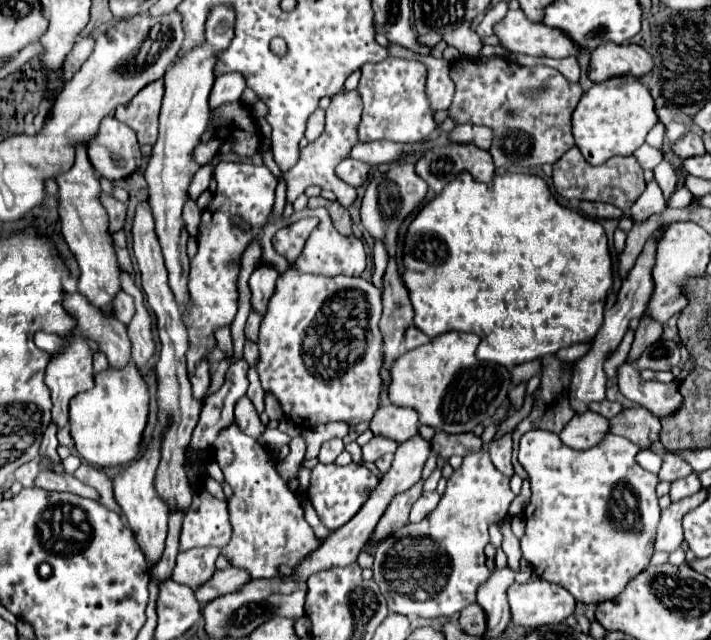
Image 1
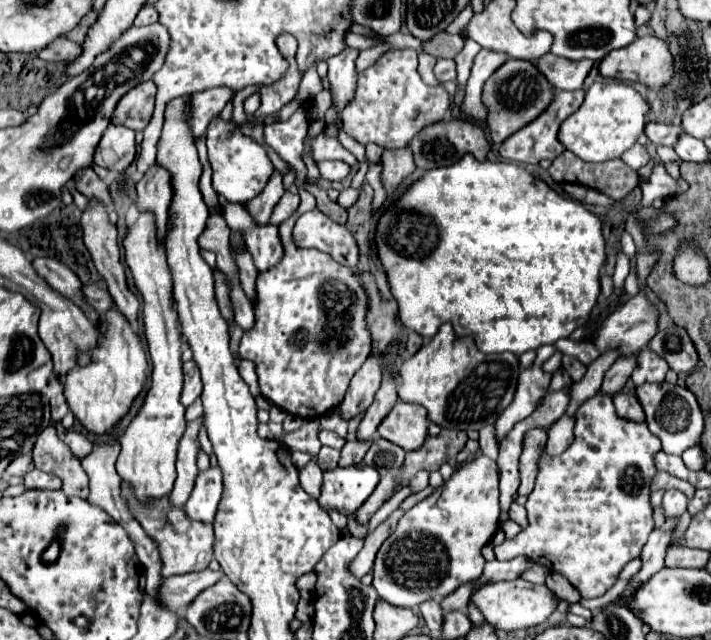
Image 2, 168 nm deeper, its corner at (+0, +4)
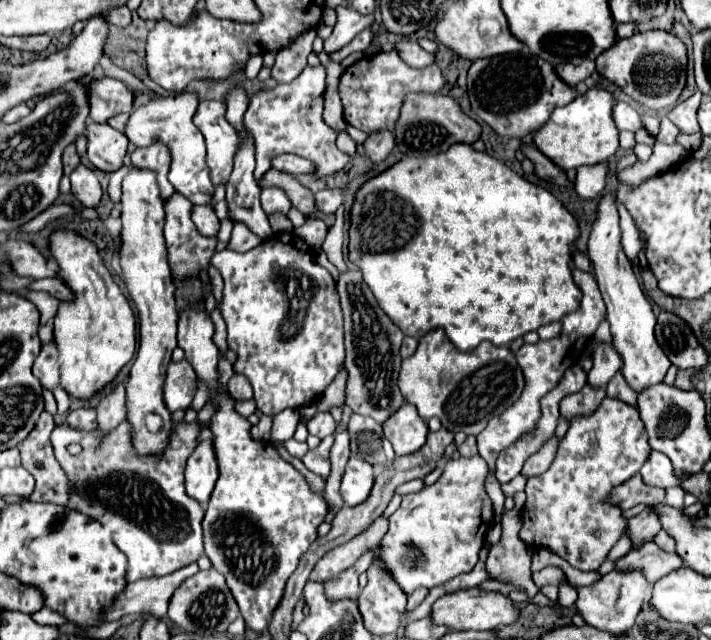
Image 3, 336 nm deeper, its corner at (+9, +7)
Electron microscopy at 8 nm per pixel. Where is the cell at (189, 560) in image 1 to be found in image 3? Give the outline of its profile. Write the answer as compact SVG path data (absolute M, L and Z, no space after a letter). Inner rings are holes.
M124 420L118 424L118 428L114 428L112 432L102 436L98 430L86 432L86 430L72 428L68 422L62 422L54 428L50 442L54 448L54 456L60 462L62 470L66 472L66 478L72 488L70 500L66 506L70 510L84 512L86 516L94 518L110 532L114 544L128 558L126 582L136 582L142 578L166 576L200 558L200 552L204 550L202 548L202 526L200 526L200 522L204 518L204 510L202 510L202 504L198 504L198 500L186 496L186 490L184 490L184 466L186 466L188 456L198 446L200 422L194 420L192 424L188 424L188 422L176 424L176 428L172 428L172 432L170 432L166 450L156 456L154 454L140 456L134 450L130 428L132 428L130 422ZM70 444L80 444L82 450L78 454L70 454L68 452Z

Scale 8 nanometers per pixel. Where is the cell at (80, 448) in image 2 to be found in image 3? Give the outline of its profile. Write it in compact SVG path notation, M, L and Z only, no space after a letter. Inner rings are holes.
M78 408L78 410L72 410L68 414L66 422L72 424L74 428L80 428L80 430L96 430L98 428L96 410L94 408Z

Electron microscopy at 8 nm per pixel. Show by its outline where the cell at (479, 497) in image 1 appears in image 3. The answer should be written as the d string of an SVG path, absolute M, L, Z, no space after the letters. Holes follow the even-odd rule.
M482 456L448 460L444 474L438 478L436 484L424 486L420 492L406 494L400 508L390 516L390 528L378 546L382 548L382 560L386 560L386 568L394 572L394 580L402 584L402 590L406 594L412 594L418 586L434 588L474 568L474 564L478 562L478 552L484 546L486 532L494 524L492 500L488 498L484 488L486 474L488 466Z

